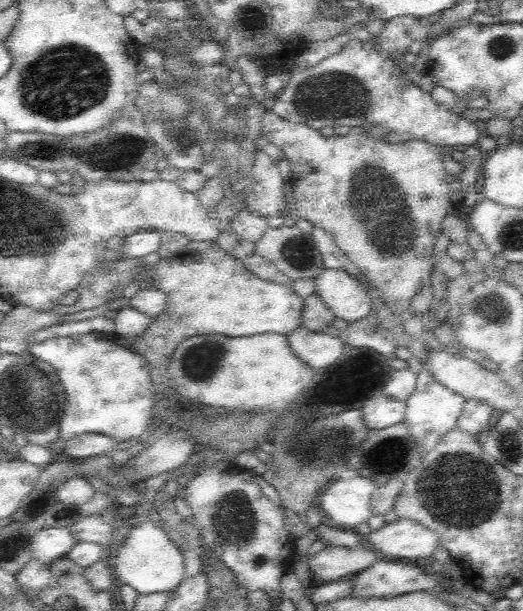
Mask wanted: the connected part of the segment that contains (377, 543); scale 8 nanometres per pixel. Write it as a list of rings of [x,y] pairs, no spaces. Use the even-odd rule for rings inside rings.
[[[413,520],[385,524],[381,530],[371,532],[365,540],[385,560],[395,560],[401,556],[411,562],[429,560],[437,550],[441,550],[437,534],[421,524],[415,524]]]

